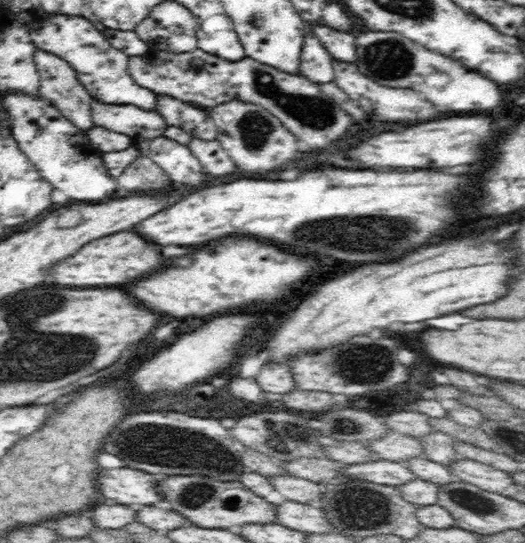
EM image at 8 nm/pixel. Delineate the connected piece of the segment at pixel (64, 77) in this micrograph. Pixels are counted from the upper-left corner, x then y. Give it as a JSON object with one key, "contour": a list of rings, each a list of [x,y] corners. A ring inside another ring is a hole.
{"contour":[[[36,47],[34,52],[34,63],[39,73],[41,82],[39,85],[39,94],[46,99],[52,101],[56,105],[56,109],[76,125],[80,130],[88,130],[94,128],[94,121],[90,116],[90,104],[92,104],[92,96],[86,92],[86,88],[78,82],[78,75],[75,70],[63,58],[58,58],[56,54],[50,54]],[[78,84],[80,84],[80,96],[78,96]]]}

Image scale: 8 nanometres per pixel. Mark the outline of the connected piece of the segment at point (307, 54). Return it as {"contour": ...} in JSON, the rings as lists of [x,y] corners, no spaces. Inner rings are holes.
{"contour":[[[307,33],[305,40],[300,54],[301,72],[298,75],[316,84],[333,81],[335,78],[332,68],[333,55],[320,44],[320,40],[314,34]]]}

